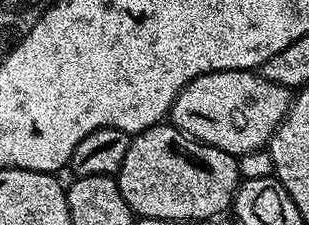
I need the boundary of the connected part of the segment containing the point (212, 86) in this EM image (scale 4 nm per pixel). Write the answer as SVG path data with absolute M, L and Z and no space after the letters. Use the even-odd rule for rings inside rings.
M252 69L215 71L191 79L191 83L187 83L183 91L179 91L173 108L169 111L168 120L188 137L211 147L219 147L219 151L227 151L232 157L239 159L245 153L253 153L256 149L265 149L268 146L273 132L289 114L290 104L290 90L283 88L279 83L271 83L266 77L261 76L260 72Z

